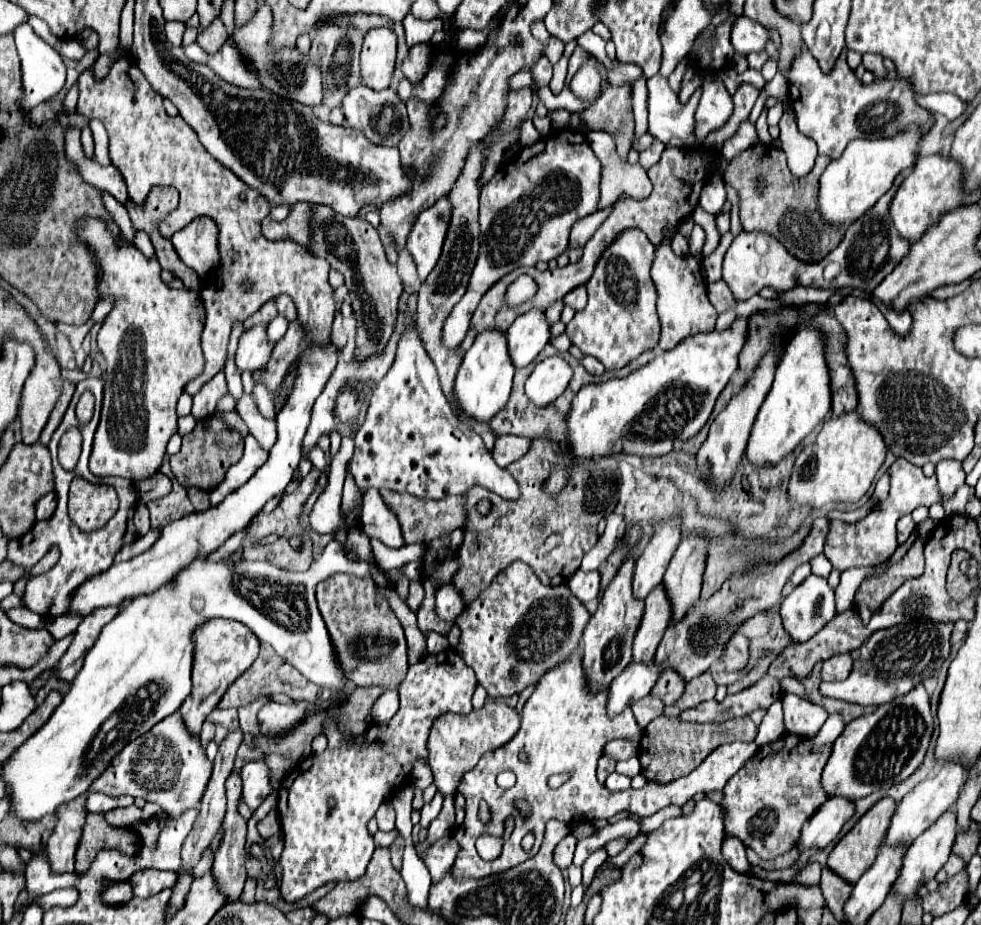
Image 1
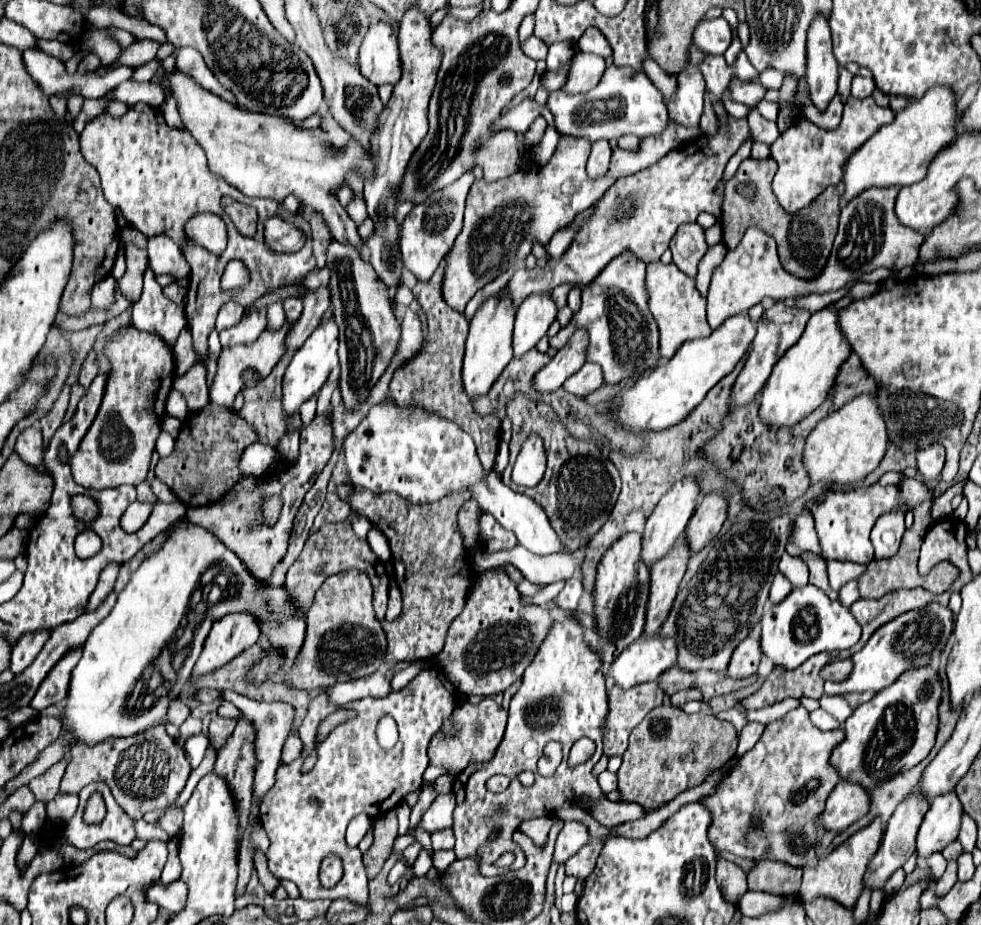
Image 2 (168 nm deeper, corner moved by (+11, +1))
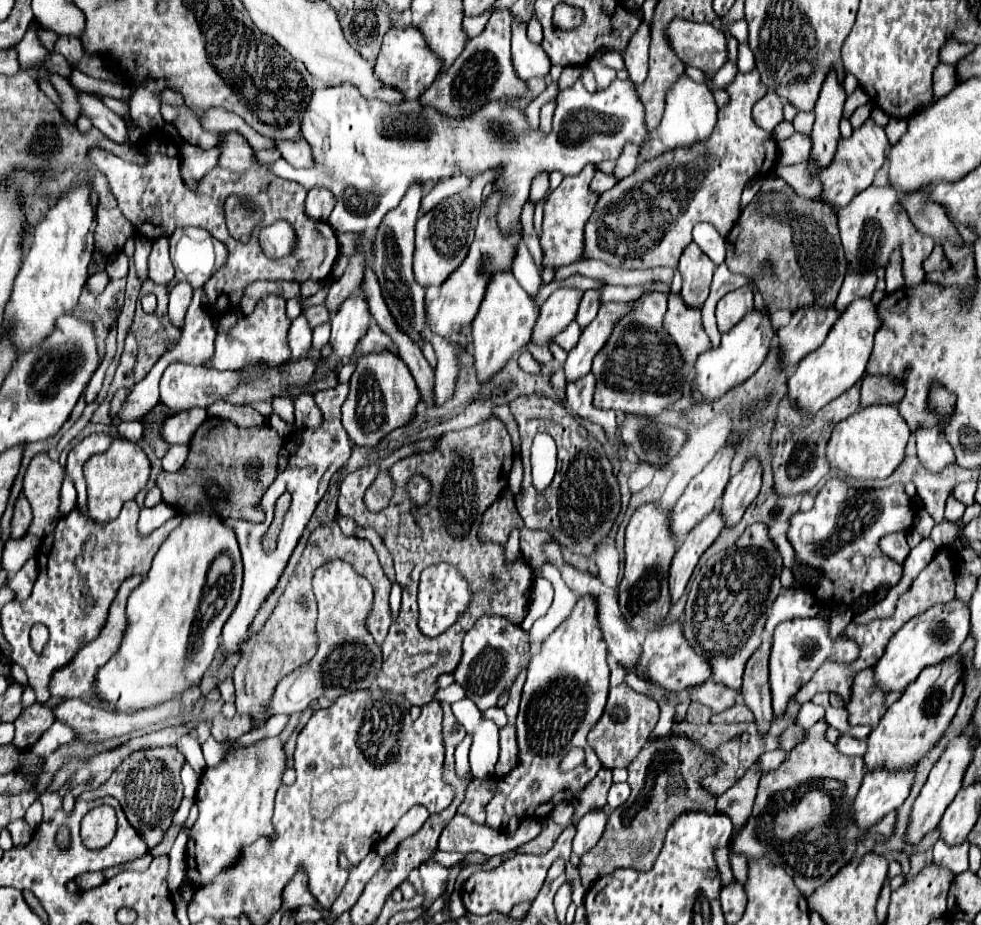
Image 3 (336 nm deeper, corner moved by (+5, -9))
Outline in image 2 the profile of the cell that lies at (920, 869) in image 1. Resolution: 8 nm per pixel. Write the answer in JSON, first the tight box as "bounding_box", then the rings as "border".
{"bounding_box":[915,791,963,859],"border":[[[955,791],[935,797],[919,827],[915,855],[927,859],[933,853],[943,851],[951,841],[955,841],[959,833],[961,813],[963,807]]]}

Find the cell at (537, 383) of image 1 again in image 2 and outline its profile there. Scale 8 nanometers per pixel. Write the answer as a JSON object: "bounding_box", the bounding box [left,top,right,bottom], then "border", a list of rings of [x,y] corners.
{"bounding_box":[531,331,587,393],"border":[[[577,331],[571,337],[571,341],[563,349],[559,349],[559,353],[533,375],[531,387],[539,393],[557,391],[565,383],[565,379],[577,373],[585,363],[585,345],[587,345],[585,331]]]}

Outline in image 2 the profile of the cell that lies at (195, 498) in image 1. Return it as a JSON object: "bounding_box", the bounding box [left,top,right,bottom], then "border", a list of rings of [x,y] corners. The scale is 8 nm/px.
{"bounding_box":[153,481,177,503],"border":[[[153,481],[153,493],[163,501],[163,503],[171,503],[171,501],[177,501],[177,497],[173,497],[173,491],[167,487],[167,485],[163,485],[161,481]]]}

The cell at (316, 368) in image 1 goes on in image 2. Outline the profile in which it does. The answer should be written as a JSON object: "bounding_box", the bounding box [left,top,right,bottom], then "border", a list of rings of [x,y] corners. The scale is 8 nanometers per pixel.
{"bounding_box":[283,321,339,415],"border":[[[327,321],[321,323],[311,335],[309,339],[303,343],[303,347],[295,353],[293,361],[289,363],[285,377],[283,377],[283,409],[287,415],[293,415],[307,399],[311,399],[315,393],[319,393],[319,389],[323,387],[323,383],[327,381],[331,369],[339,363],[337,359],[337,325],[335,321]]]}

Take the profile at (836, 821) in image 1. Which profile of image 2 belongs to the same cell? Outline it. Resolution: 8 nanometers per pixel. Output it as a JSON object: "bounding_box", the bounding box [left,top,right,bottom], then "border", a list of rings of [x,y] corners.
{"bounding_box":[817,781,869,831],"border":[[[839,781],[827,799],[825,811],[817,817],[819,831],[845,831],[869,811],[869,791],[849,781]]]}

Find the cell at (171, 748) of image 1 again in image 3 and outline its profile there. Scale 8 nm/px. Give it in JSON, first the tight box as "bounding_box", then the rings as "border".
{"bounding_box":[79,747,185,851],"border":[[[155,747],[155,749],[141,749],[131,753],[109,777],[109,781],[93,791],[85,791],[79,799],[93,801],[99,797],[115,797],[131,827],[141,835],[141,839],[147,843],[149,851],[153,851],[165,837],[167,829],[171,827],[173,815],[183,799],[183,785],[181,785],[181,767],[185,763],[185,757],[177,751],[177,747]]]}

